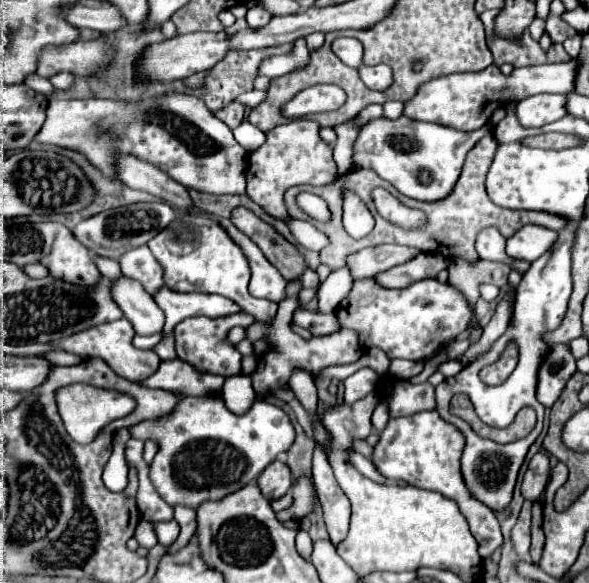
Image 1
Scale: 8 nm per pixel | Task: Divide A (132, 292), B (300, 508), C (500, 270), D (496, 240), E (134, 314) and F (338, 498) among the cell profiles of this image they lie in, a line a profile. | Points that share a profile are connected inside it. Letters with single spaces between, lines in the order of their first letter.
A E
B
C
D
F

